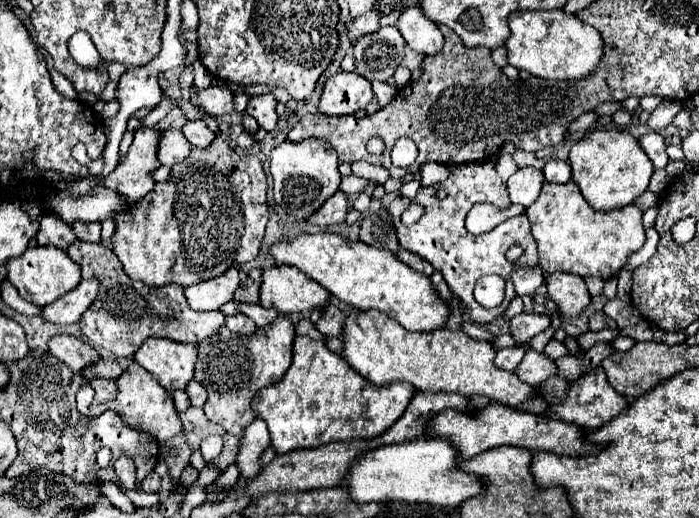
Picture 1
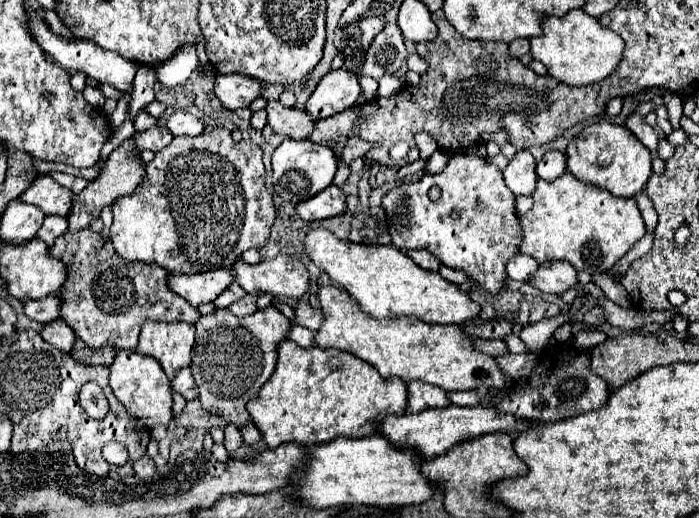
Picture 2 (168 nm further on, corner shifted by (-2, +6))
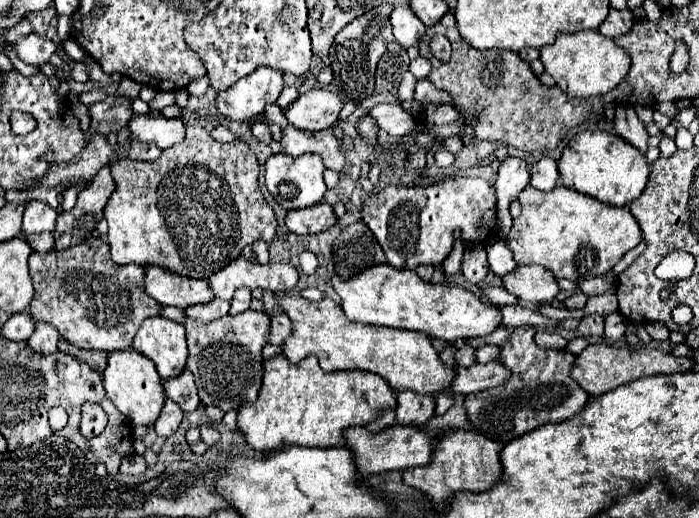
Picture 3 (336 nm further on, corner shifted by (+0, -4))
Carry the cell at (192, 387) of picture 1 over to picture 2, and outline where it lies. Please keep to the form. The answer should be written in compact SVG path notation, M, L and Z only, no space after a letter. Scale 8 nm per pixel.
M189 368L179 370L179 372L177 372L177 376L175 376L175 380L171 382L171 386L173 386L173 390L175 390L175 392L183 394L183 396L185 396L185 400L195 400L195 398L199 396L197 386L195 386L195 380L193 380L193 376L191 376L191 370L189 370Z

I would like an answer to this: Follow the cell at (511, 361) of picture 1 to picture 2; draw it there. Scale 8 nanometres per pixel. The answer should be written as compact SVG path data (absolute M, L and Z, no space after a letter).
M479 338L479 340L475 340L475 346L477 346L477 350L481 350L481 352L493 356L493 358L503 356L503 354L509 354L507 344L503 340L481 340Z

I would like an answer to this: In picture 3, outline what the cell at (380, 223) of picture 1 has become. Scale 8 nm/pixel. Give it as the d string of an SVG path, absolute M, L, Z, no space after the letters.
M355 222L341 230L333 242L333 264L339 278L351 278L373 264L383 264L385 256L381 246L375 242L371 230L363 222Z

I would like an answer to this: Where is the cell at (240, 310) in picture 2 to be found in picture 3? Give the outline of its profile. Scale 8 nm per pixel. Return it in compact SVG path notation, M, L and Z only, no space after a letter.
M239 288L235 290L233 294L233 300L231 300L231 310L229 314L235 316L235 314L241 314L249 308L249 302L251 302L251 290L249 288Z

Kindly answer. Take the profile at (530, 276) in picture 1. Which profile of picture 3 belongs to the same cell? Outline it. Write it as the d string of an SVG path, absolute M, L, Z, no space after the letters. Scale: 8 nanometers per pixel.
M501 238L491 240L485 246L485 250L487 250L487 256L489 256L489 268L495 272L495 276L501 278L501 276L509 274L509 270L515 270L517 268L517 264L513 260L513 254L507 248L505 240L501 240Z

